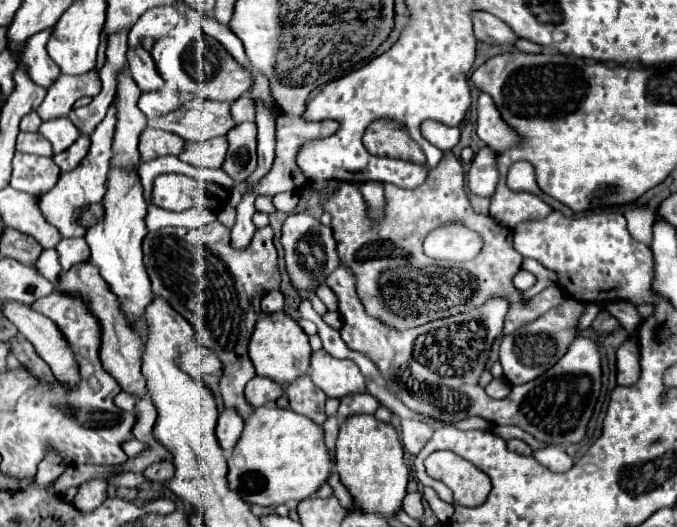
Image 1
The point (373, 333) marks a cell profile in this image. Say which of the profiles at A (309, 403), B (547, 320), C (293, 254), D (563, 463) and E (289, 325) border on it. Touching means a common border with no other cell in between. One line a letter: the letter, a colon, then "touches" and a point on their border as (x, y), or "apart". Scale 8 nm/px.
A: apart
B: touches (547, 369)
C: touches (331, 273)
D: touches (554, 444)
E: apart

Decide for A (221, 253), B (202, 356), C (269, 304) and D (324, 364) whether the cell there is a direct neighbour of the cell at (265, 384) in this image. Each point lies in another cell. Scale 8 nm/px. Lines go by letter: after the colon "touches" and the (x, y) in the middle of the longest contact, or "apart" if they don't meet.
A: touches (243, 391)
B: apart
C: apart
D: apart

